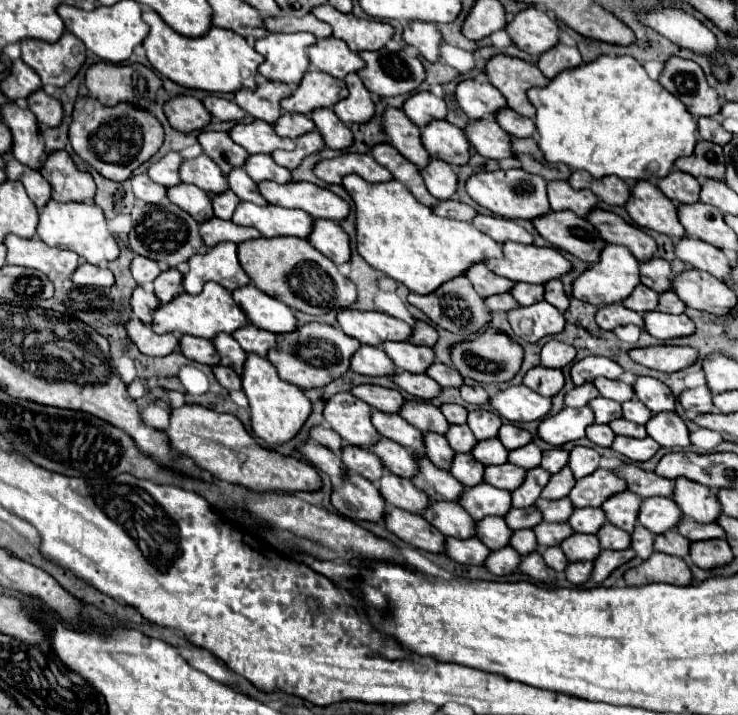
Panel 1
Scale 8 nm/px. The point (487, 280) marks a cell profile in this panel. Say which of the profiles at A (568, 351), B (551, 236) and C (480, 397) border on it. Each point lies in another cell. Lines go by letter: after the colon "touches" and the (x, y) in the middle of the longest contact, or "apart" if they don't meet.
A: apart
B: apart
C: apart

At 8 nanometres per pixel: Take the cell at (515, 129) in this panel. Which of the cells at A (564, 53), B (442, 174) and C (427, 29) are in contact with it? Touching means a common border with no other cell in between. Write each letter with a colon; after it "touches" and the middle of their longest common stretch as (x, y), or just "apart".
A: apart
B: apart
C: apart

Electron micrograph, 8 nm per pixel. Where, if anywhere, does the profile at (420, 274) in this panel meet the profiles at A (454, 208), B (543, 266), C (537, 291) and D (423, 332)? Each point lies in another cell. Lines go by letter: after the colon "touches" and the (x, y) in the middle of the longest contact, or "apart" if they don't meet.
A: touches (447, 217)
B: touches (496, 257)
C: apart
D: apart

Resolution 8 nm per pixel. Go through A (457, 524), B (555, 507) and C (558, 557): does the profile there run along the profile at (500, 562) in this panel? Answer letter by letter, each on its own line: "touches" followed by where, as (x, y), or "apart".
A: apart
B: apart
C: apart

